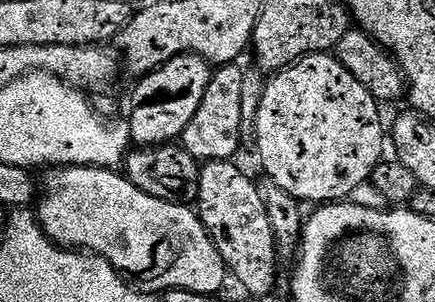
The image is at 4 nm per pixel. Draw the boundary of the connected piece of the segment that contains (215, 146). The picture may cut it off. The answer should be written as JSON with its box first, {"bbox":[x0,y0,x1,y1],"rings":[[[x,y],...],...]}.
{"bbox":[182,65,243,165],"rings":[[[220,65],[212,72],[210,85],[206,85],[206,93],[202,93],[202,105],[198,105],[198,113],[190,120],[190,125],[186,125],[182,136],[182,147],[190,153],[201,164],[211,165],[213,163],[222,163],[232,161],[236,155],[236,150],[240,147],[240,137],[243,132],[242,119],[242,100],[241,100],[241,68],[236,65]]]}

